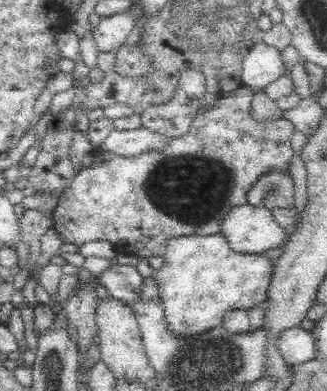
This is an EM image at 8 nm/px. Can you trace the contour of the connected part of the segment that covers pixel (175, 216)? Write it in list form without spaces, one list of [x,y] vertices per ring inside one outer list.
[[[242,84],[220,95],[212,106],[199,110],[191,130],[181,137],[171,138],[160,150],[121,156],[95,146],[91,151],[91,165],[73,175],[52,213],[52,227],[61,233],[63,243],[80,246],[101,239],[109,241],[117,253],[146,259],[154,255],[164,256],[167,242],[171,238],[219,233],[223,217],[227,217],[231,207],[247,203],[247,191],[257,181],[257,177],[273,167],[281,171],[287,169],[293,157],[290,139],[296,131],[295,126],[284,118],[267,125],[254,121],[249,114],[254,92],[254,89]]]

